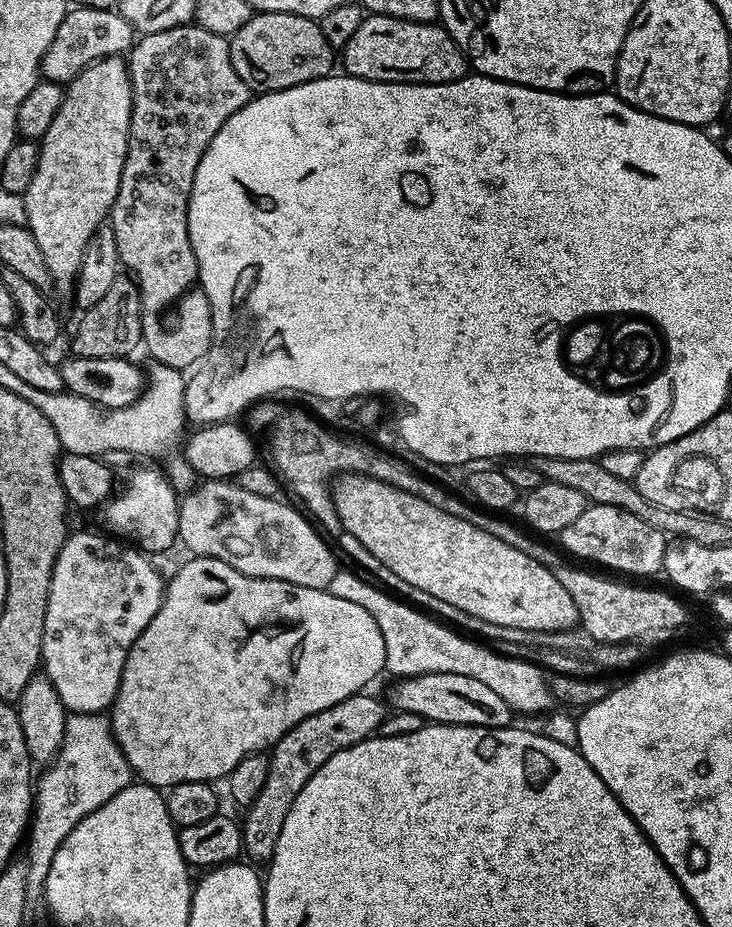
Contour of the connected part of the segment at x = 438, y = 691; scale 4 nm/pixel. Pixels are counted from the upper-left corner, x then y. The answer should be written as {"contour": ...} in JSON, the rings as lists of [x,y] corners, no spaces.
{"contour":[[[422,674],[399,681],[399,711],[413,712],[433,724],[469,724],[479,728],[507,728],[513,723],[512,709],[485,686],[478,678],[466,678],[463,674]]]}

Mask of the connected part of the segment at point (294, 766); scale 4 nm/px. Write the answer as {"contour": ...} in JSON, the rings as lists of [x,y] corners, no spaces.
{"contour":[[[357,694],[330,706],[326,710],[318,710],[318,714],[310,714],[310,718],[302,718],[286,733],[278,743],[272,745],[268,756],[268,773],[266,782],[258,798],[247,805],[248,812],[242,819],[242,852],[253,865],[264,866],[272,859],[274,846],[278,846],[278,834],[282,834],[282,822],[286,822],[286,814],[290,814],[290,806],[294,806],[294,798],[310,782],[310,778],[338,750],[346,750],[358,742],[368,739],[382,726],[389,716],[389,709],[376,696]]]}

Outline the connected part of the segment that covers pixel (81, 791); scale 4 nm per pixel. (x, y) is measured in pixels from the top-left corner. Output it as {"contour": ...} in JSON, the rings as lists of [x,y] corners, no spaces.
{"contour":[[[95,712],[71,713],[59,754],[35,781],[34,819],[26,838],[27,887],[46,882],[46,874],[50,874],[50,862],[54,862],[54,854],[58,854],[58,846],[62,846],[66,834],[70,834],[86,814],[98,810],[98,806],[110,802],[114,794],[133,783],[133,770],[114,738],[111,723],[104,721],[103,724],[100,720],[103,719]]]}

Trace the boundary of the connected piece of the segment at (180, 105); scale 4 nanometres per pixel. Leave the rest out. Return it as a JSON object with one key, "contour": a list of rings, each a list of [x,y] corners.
{"contour":[[[195,22],[183,24],[170,30],[143,33],[133,43],[126,59],[128,73],[130,74],[130,86],[132,87],[132,113],[130,114],[130,134],[128,135],[126,162],[122,166],[122,180],[118,182],[118,198],[114,198],[114,206],[110,213],[110,227],[114,238],[118,242],[118,258],[121,265],[126,269],[127,275],[135,280],[140,291],[143,347],[145,349],[148,347],[148,352],[153,356],[153,361],[156,364],[165,364],[171,368],[188,370],[203,361],[204,355],[207,354],[208,348],[212,345],[212,311],[210,310],[210,302],[204,293],[204,288],[200,284],[198,262],[194,258],[194,250],[190,246],[190,238],[188,237],[188,203],[192,193],[192,183],[194,182],[194,174],[198,170],[198,162],[202,162],[202,154],[210,146],[214,134],[218,134],[218,130],[222,130],[222,126],[226,122],[226,118],[230,118],[230,114],[234,114],[243,104],[248,103],[250,89],[246,82],[238,76],[238,71],[234,70],[229,41],[210,30],[201,28]]]}

